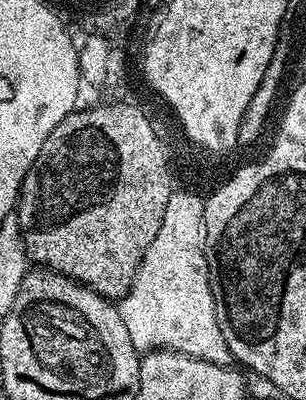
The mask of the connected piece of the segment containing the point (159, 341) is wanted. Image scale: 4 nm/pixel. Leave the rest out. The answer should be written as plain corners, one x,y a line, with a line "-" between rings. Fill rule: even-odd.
173,195
169,215
159,225
159,233
155,233
131,289
117,303
117,312
123,317
131,345
139,353
168,349
228,367
234,357
227,349
227,341
223,341
223,329
219,329
209,267
201,263
201,247
197,247
201,223
197,219
201,219
201,203
193,195

